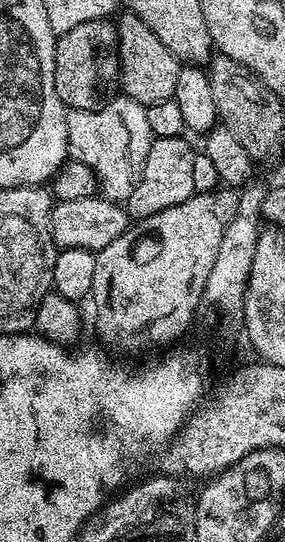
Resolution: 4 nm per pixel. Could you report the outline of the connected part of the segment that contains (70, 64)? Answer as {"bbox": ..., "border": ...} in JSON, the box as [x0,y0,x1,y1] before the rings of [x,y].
{"bbox":[54,19,119,109],"border":[[[111,19],[77,23],[72,28],[63,29],[56,37],[54,90],[65,109],[97,107],[102,100],[100,91],[103,90],[104,83],[117,79],[119,67],[116,26]]]}

